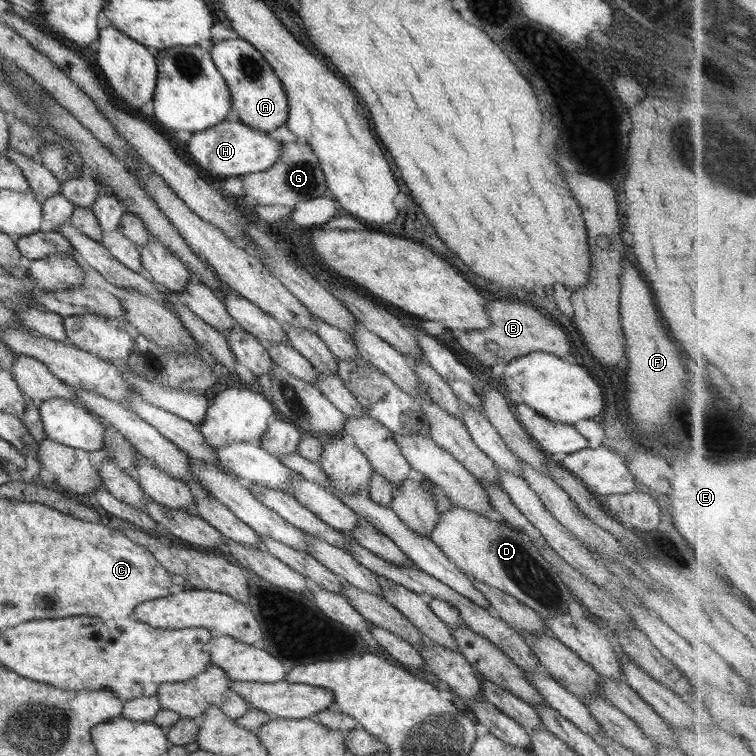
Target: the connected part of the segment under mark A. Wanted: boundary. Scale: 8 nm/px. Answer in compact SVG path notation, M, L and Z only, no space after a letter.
M236 37L214 44L211 59L230 89L231 108L238 112L238 120L258 132L271 133L286 123L288 99L282 81L274 73L262 53L248 41Z

